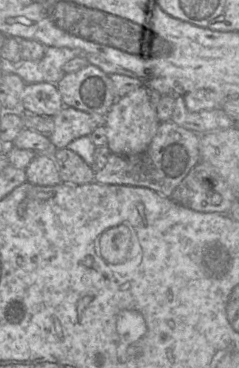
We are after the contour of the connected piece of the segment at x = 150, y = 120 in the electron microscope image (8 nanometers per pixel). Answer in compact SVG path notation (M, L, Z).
M144 85L138 86L128 94L117 98L105 116L107 147L116 155L136 155L146 150L155 136L160 121L156 108L151 105L148 89Z

